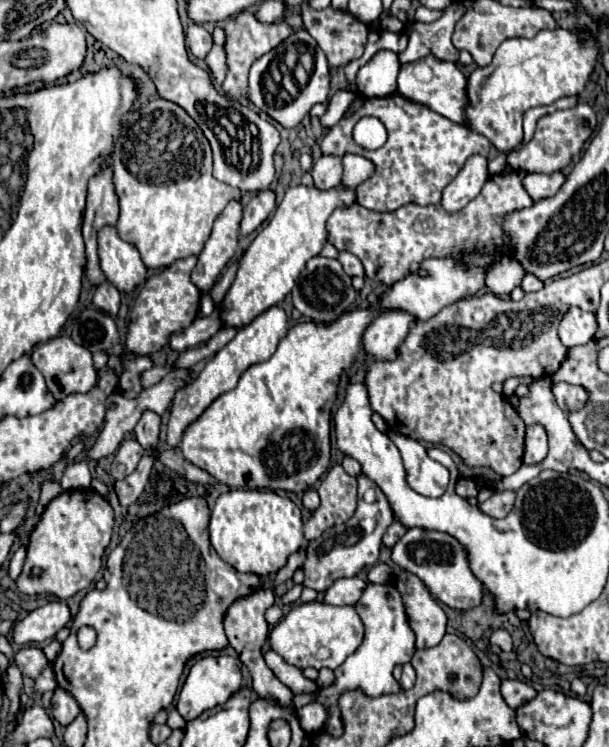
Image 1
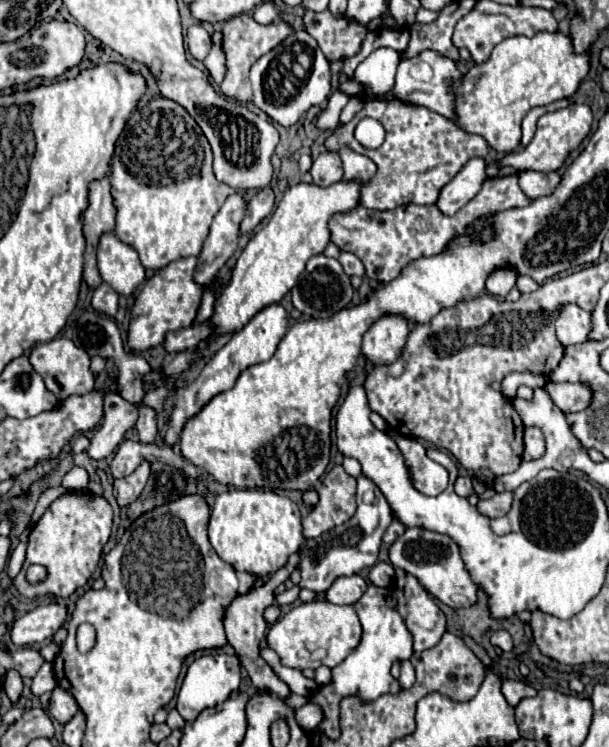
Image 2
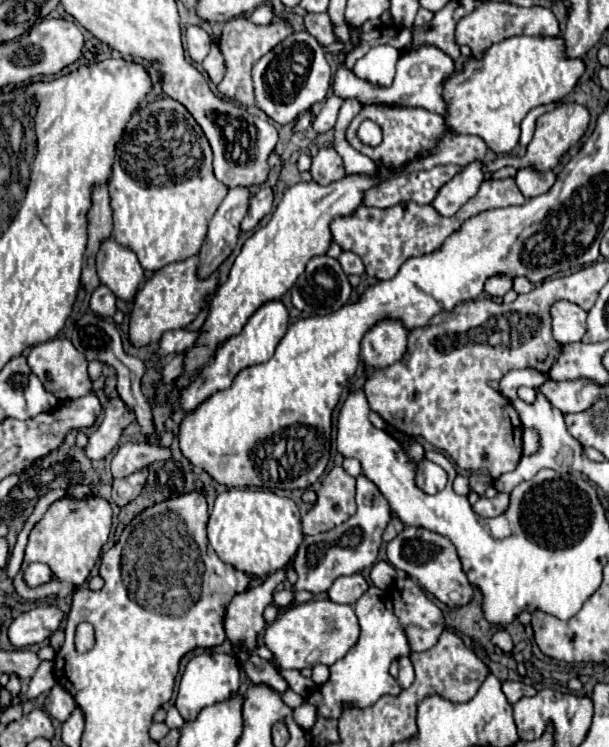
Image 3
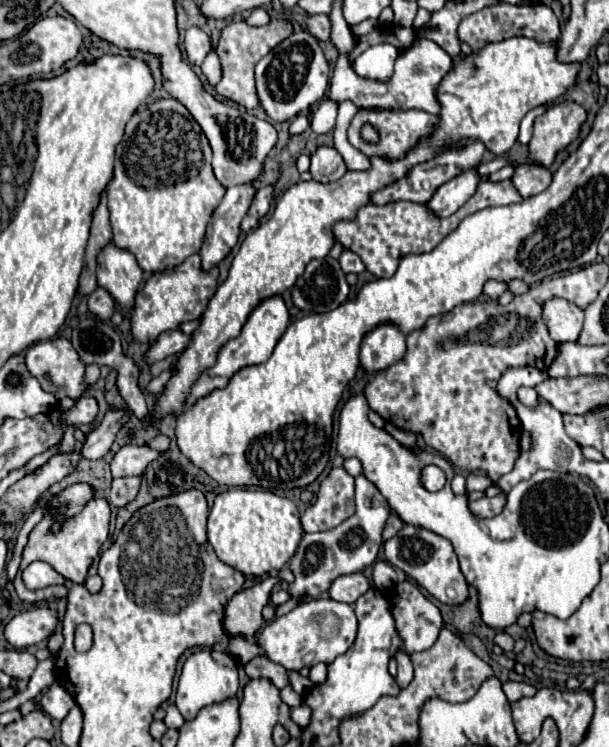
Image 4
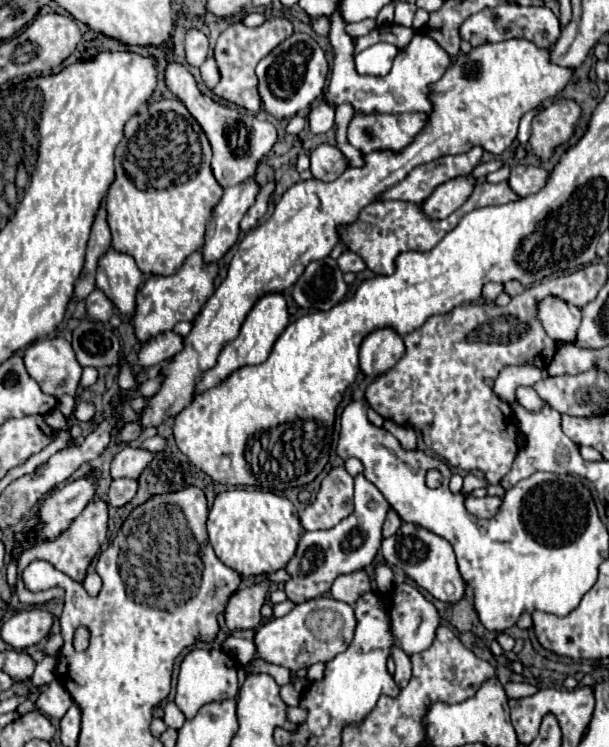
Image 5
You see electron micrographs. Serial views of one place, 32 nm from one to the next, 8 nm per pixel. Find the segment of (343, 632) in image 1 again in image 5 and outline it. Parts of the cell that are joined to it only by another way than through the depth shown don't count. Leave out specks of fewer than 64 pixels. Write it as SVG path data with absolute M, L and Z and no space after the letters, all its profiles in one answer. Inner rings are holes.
M320 596L308 602L296 604L292 612L288 612L282 618L272 618L260 624L254 632L254 644L256 644L254 660L286 666L292 672L300 668L308 668L320 660L328 662L336 654L348 648L354 636L354 628L356 628L354 610L346 602Z

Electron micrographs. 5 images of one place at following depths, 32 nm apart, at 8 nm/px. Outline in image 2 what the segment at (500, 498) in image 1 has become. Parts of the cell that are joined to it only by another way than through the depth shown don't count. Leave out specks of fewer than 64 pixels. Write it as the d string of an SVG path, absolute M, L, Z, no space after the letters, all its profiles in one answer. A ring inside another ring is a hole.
M500 492L500 494L496 494L494 498L478 500L476 510L478 510L482 516L498 518L498 516L504 516L504 514L510 510L510 504L512 504L512 492Z

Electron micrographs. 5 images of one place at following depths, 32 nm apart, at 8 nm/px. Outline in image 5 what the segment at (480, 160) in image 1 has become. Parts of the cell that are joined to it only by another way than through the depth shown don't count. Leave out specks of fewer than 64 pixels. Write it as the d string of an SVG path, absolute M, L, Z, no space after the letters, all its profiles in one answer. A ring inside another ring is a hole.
M458 176L454 180L448 180L440 184L432 192L432 196L424 200L424 204L420 204L420 210L430 220L448 218L456 208L460 208L460 204L464 204L464 200L472 194L472 188L474 188L474 178L470 176Z

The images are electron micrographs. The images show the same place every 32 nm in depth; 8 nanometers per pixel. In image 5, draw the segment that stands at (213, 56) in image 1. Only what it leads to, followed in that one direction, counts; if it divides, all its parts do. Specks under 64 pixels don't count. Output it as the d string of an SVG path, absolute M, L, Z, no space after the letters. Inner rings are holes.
M212 56L200 66L200 74L202 74L204 84L206 84L210 90L218 84L218 80L220 80L220 72L218 72L218 66L216 66L216 62L214 62Z

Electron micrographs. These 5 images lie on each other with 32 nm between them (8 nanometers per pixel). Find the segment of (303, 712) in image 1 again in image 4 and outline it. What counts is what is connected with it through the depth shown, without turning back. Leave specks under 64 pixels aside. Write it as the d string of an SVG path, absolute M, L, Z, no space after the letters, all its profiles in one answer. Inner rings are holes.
M298 706L290 710L290 718L298 724L298 726L308 726L310 722L310 708L308 706Z

